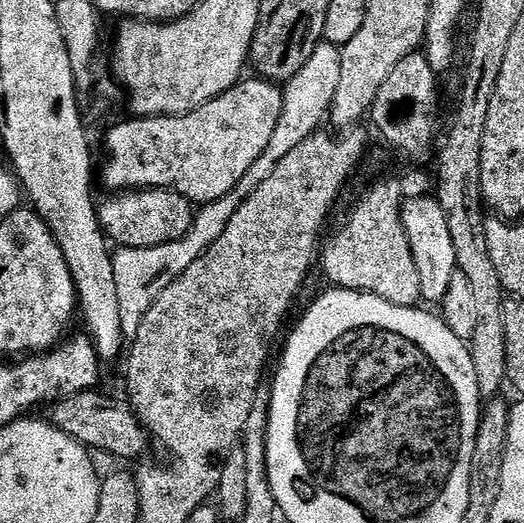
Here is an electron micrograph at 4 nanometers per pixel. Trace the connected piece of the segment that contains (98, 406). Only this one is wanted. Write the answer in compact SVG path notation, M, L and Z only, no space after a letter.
M99 391L78 392L67 396L64 400L56 400L50 409L50 412L52 411L51 416L49 415L50 423L88 449L100 448L111 456L138 461L140 459L138 456L146 450L147 444L149 445L147 429L136 418L130 403L123 401L122 404L121 401L114 400L113 397Z

